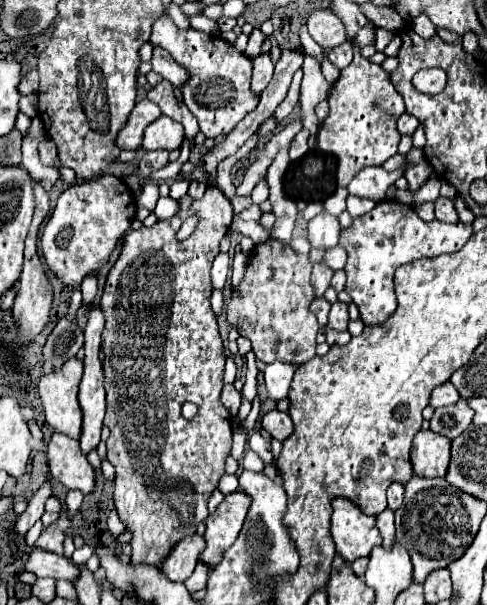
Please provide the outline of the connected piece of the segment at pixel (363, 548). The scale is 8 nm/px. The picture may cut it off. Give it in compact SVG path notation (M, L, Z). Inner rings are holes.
M337 497L331 515L331 537L337 553L347 561L367 557L369 551L381 543L381 533L377 529L375 517L367 517L351 501Z

